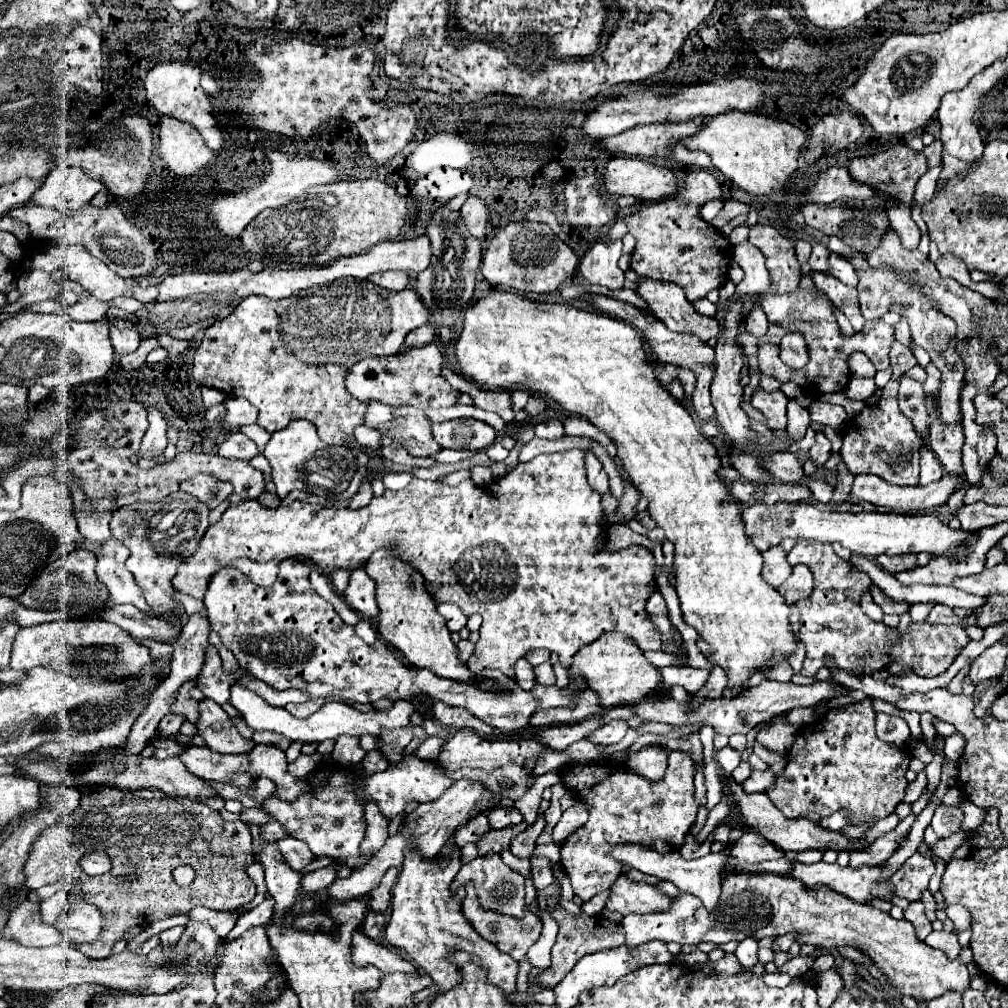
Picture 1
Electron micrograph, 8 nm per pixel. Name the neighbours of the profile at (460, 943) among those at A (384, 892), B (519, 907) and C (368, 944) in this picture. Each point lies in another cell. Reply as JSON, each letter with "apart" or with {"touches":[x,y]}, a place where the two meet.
{"A":{"touches":[394,886]},"B":{"touches":[452,880]},"C":{"touches":[391,947]}}

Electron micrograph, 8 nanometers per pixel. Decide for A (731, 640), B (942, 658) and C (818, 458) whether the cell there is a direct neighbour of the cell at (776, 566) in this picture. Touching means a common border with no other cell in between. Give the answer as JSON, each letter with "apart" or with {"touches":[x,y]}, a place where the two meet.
{"A":{"touches":[761,573]},"B":{"touches":[787,560]},"C":"apart"}

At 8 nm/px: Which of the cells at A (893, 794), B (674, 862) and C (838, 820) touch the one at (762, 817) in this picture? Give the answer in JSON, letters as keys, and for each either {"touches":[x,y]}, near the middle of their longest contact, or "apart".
{"A":{"touches":[779,808]},"B":"apart","C":{"touches":[828,828]}}

